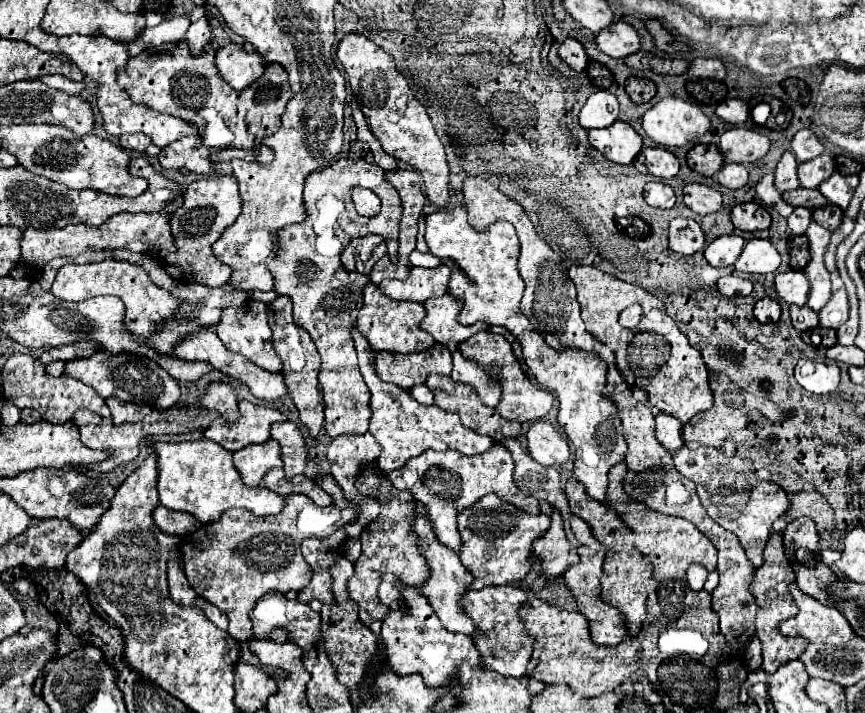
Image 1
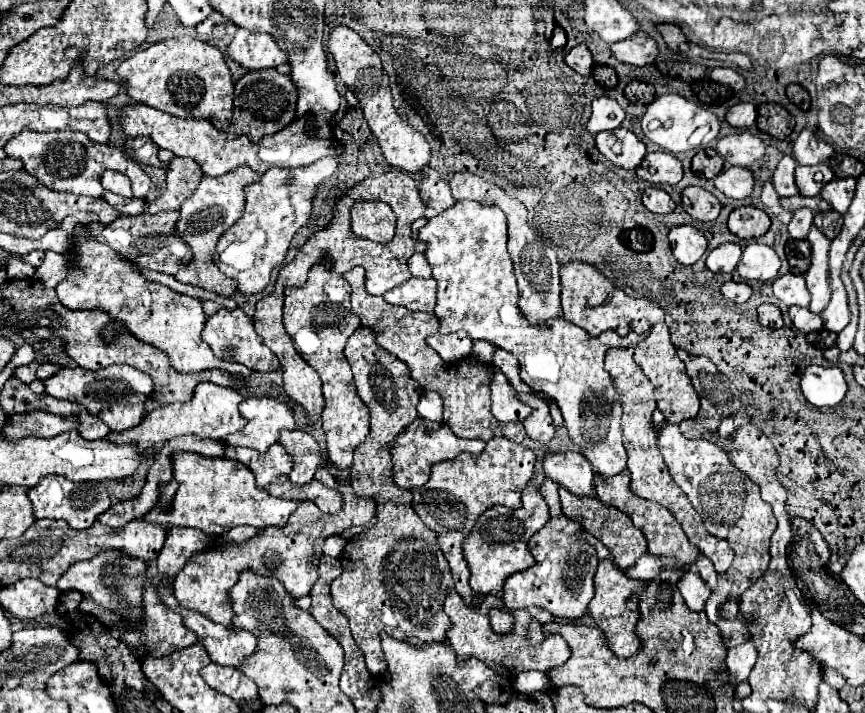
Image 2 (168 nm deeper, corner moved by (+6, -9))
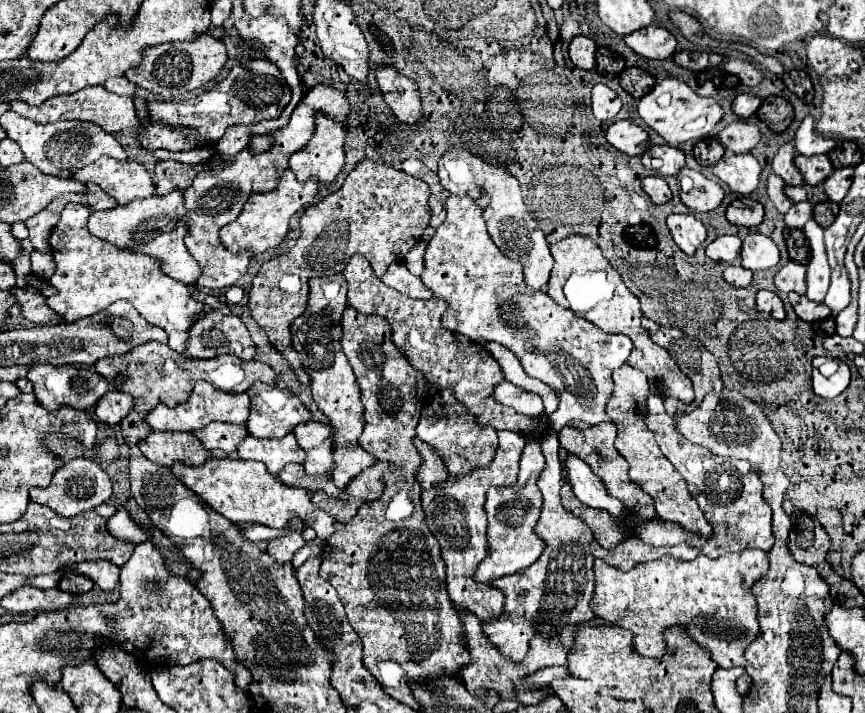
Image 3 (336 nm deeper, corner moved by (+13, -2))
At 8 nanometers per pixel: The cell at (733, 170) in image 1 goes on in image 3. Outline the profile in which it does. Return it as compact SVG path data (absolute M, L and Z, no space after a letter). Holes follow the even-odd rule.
M751 153L725 155L713 165L713 175L727 183L731 191L741 195L751 195L759 185L761 165Z

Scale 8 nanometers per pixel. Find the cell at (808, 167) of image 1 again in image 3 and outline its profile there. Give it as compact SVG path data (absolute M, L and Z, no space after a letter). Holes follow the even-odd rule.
M797 155L795 165L803 173L805 183L809 183L809 185L821 185L829 177L829 173L833 171L833 165L831 165L827 155L821 155L821 157L801 157L801 155Z

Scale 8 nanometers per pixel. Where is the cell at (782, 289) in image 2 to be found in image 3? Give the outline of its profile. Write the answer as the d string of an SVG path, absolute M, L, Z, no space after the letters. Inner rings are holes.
M789 261L785 267L781 267L775 275L775 285L779 287L779 291L783 293L799 293L799 295L805 295L805 273L807 269L801 265L801 263L795 263L795 261Z

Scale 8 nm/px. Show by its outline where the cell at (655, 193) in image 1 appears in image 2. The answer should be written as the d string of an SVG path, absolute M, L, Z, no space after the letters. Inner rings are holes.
M650 186L650 188L644 190L642 204L644 204L644 208L648 208L654 214L670 214L674 210L674 206L676 206L672 202L670 194L664 192L662 188L656 188L656 186Z

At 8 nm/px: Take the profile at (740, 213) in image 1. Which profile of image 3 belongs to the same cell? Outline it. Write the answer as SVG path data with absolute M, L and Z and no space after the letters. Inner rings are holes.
M741 197L735 199L727 207L727 219L735 225L745 225L745 227L757 227L763 221L763 205L751 197Z

